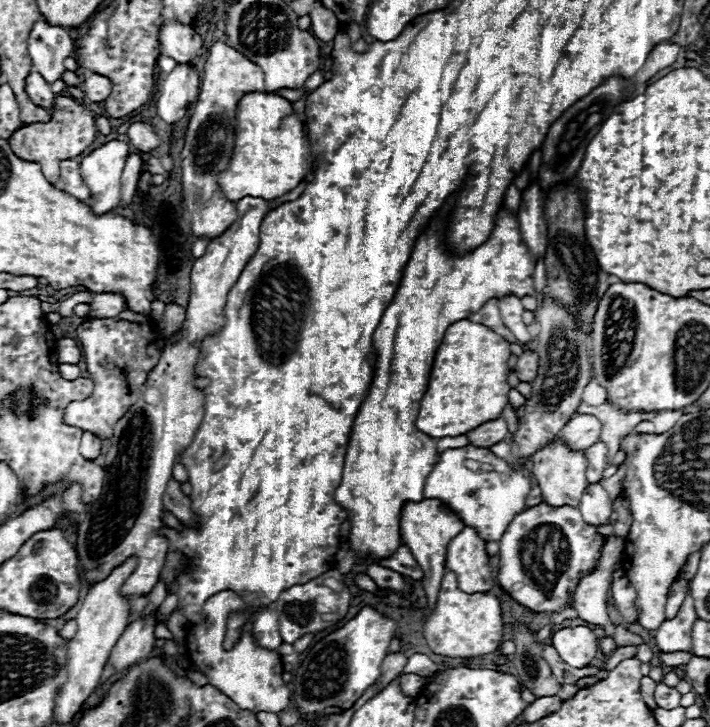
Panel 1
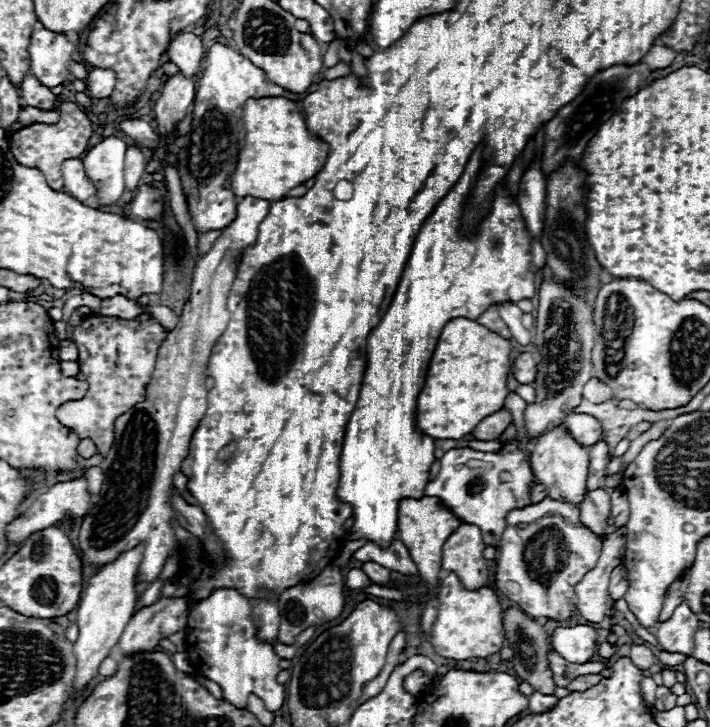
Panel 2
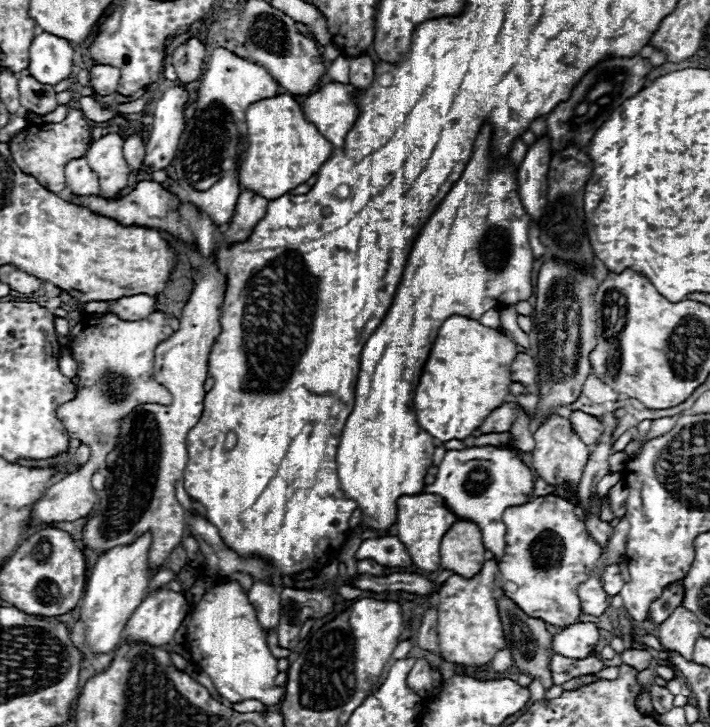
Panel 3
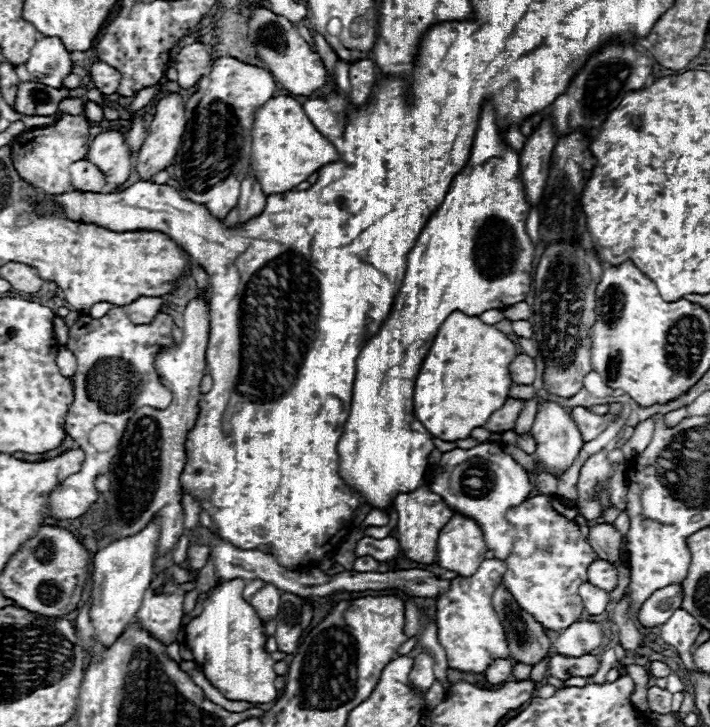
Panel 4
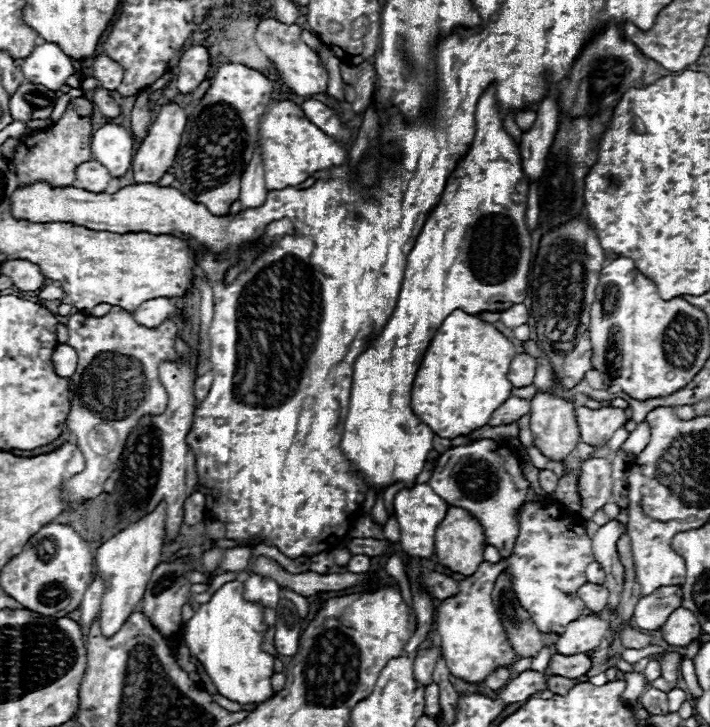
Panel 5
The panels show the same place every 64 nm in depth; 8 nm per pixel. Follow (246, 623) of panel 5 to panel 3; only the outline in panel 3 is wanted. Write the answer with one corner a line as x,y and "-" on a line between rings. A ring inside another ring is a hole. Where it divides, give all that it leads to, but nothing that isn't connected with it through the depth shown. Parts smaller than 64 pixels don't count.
238,582
214,586
196,606
188,626
190,652
196,664
210,676
220,696
236,704
242,700
256,698
266,706
280,704
284,688
274,684
278,674
278,658
272,656
266,634
262,632
256,610
248,596
242,592

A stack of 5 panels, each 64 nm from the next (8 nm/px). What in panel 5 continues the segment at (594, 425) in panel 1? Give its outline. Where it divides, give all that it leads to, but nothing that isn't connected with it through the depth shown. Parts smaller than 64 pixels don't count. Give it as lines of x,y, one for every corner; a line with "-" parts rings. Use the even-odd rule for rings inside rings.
603,407
602,410
576,408
576,422
580,428
580,438
586,444
600,444
610,440
612,434
624,426
626,412
615,407

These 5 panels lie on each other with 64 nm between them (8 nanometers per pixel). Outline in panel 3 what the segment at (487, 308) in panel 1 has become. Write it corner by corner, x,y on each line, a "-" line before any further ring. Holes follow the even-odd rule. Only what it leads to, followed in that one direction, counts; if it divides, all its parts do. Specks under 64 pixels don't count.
496,308
488,310
486,314
482,314
482,318
480,318
478,322
480,322
480,324
484,324
484,326
488,326
488,328
494,328
494,330
502,332
502,324
500,324
500,314
498,314
498,310
496,310

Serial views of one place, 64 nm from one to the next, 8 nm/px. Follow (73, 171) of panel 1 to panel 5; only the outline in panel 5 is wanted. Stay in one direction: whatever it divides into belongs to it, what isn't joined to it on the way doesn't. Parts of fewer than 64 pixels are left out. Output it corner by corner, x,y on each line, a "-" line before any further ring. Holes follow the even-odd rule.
94,160
84,162
76,168
74,184
78,184
78,188
90,188
90,192
104,192
108,182
110,182
108,170

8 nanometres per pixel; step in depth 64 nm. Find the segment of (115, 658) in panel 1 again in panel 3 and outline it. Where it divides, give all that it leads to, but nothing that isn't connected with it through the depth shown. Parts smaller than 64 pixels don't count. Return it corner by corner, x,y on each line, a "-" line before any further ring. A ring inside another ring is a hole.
160,588
144,598
130,618
124,638
150,646
168,644
190,610
186,596

